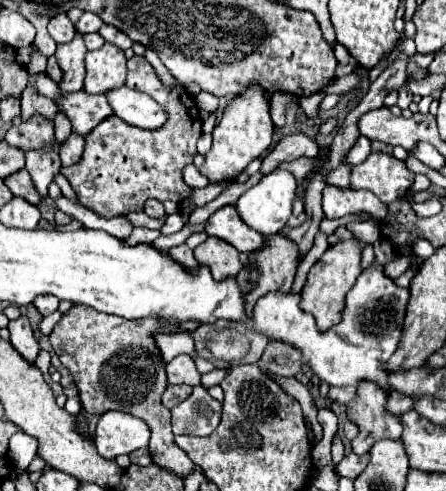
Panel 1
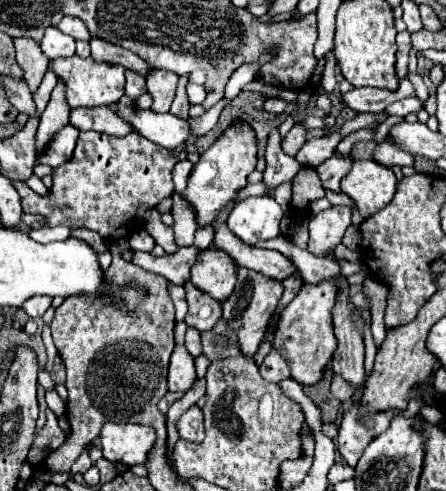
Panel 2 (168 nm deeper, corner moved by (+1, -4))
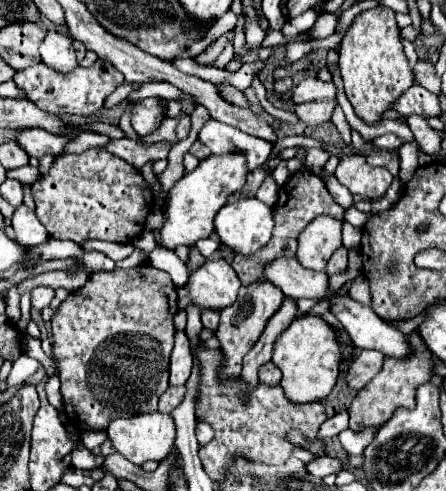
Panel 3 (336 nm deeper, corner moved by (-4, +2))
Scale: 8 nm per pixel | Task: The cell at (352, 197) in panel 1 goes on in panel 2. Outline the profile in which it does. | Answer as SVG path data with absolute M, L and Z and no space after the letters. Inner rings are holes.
M332 206L308 220L308 252L314 256L326 256L342 242L346 228L350 226L350 208Z

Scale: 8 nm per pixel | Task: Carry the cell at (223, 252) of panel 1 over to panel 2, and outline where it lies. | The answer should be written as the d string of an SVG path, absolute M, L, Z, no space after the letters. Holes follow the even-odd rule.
M224 250L200 252L190 274L190 282L218 302L224 302L236 284L234 260Z

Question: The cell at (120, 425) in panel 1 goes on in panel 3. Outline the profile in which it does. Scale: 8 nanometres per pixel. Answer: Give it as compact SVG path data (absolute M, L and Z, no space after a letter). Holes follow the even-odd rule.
M153 412L153 414L139 414L133 418L119 418L113 420L107 428L107 436L113 442L113 448L125 456L133 464L143 464L147 460L161 462L169 456L173 442L175 442L175 422L169 414Z

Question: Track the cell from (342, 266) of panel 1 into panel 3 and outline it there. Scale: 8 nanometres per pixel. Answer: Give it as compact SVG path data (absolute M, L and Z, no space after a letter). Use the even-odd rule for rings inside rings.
M299 316L275 342L271 360L283 372L281 384L289 400L295 400L299 404L323 400L333 390L341 364L341 346L337 342L337 332L321 316Z

